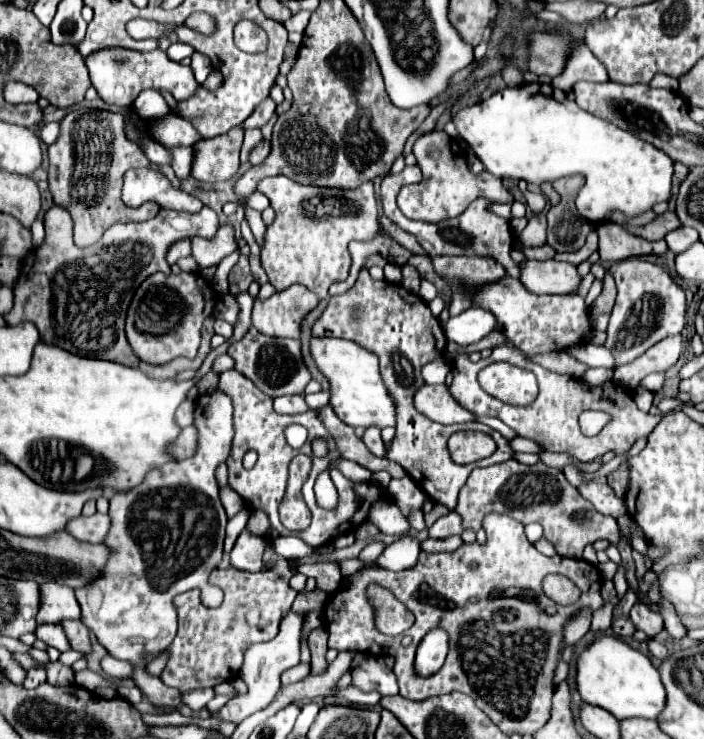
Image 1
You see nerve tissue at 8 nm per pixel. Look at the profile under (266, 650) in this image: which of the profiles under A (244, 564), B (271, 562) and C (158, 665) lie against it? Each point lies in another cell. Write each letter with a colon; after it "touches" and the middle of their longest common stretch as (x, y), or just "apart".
A: apart
B: touches (262, 641)
C: apart

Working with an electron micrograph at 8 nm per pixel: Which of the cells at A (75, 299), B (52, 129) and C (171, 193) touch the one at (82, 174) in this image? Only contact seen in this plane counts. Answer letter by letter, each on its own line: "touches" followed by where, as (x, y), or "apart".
A: touches (104, 231)
B: touches (59, 134)
C: touches (122, 187)

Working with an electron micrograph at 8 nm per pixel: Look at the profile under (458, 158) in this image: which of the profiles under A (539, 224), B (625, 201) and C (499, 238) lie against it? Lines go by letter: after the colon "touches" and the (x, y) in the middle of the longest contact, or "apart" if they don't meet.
A: apart
B: touches (495, 175)
C: touches (427, 220)

